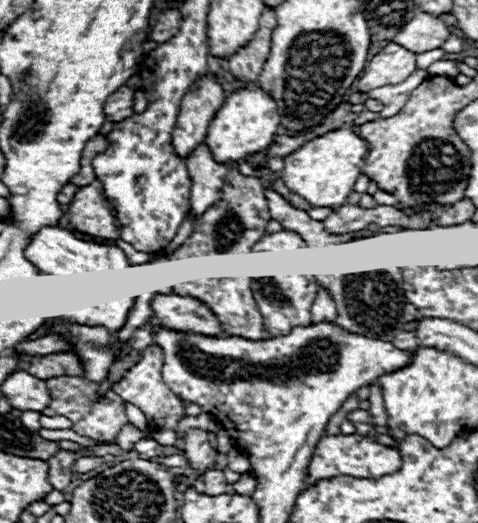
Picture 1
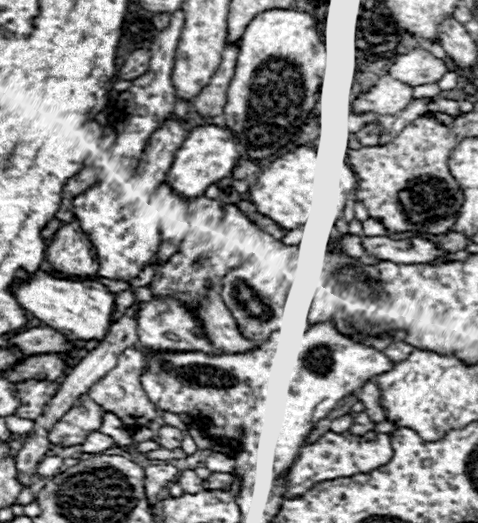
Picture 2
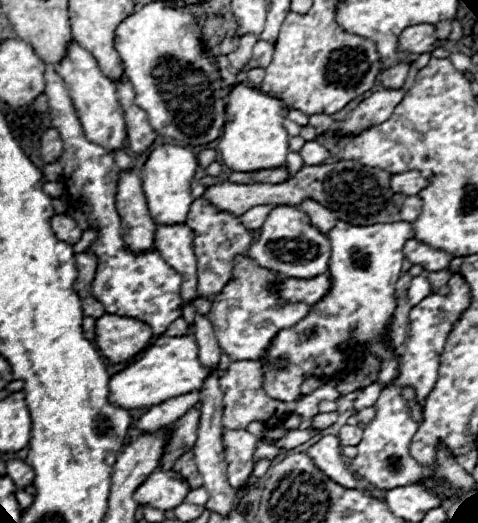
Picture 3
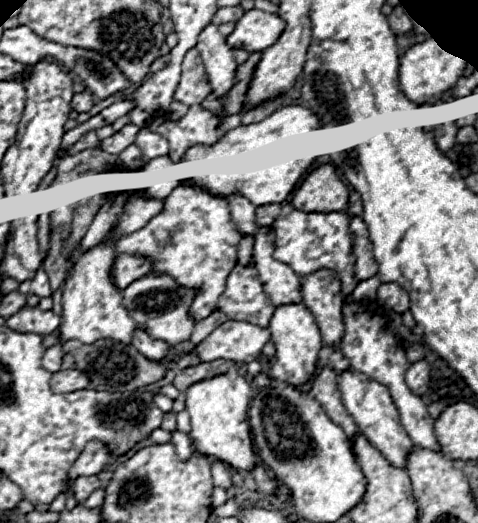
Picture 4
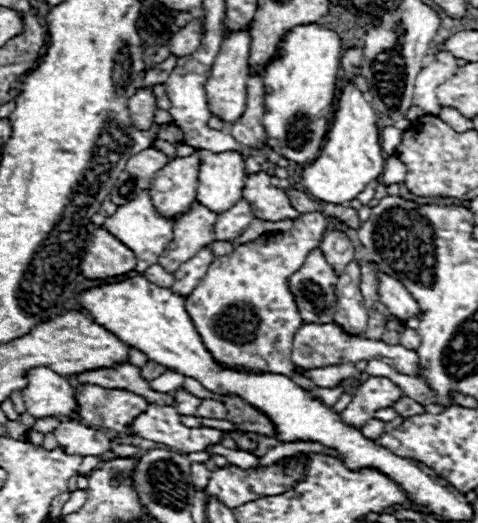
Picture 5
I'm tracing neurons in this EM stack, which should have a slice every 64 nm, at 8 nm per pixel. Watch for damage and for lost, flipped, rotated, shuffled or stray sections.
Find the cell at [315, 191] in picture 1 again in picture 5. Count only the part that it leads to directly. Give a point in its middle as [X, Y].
[353, 158]

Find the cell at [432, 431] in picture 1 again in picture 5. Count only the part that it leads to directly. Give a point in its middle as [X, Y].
[432, 249]

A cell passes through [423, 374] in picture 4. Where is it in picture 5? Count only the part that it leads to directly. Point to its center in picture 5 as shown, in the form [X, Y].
[186, 42]

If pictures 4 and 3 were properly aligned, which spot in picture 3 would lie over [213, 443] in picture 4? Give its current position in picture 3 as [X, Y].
[264, 103]

